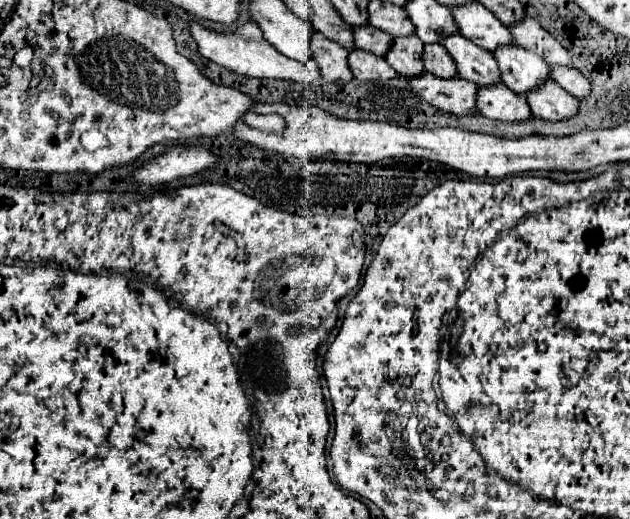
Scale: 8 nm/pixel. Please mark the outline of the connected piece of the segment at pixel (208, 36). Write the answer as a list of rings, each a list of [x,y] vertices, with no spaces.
[[[247,21],[245,25],[237,27],[237,31],[231,33],[217,33],[213,29],[207,29],[199,23],[191,23],[191,35],[199,45],[199,53],[217,65],[235,71],[239,75],[247,77],[257,77],[257,79],[289,79],[289,81],[299,81],[299,83],[311,83],[313,79],[319,77],[317,65],[307,65],[307,63],[297,63],[273,49],[269,45],[255,21]]]

